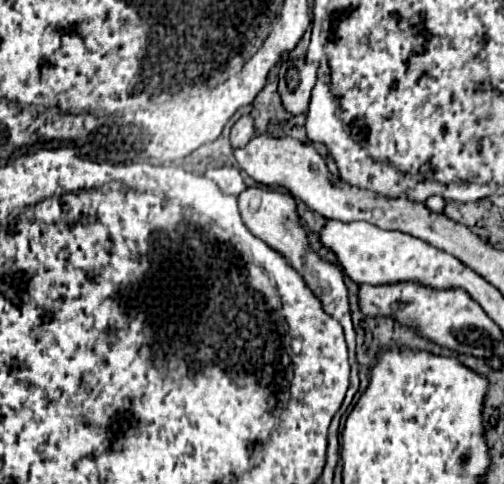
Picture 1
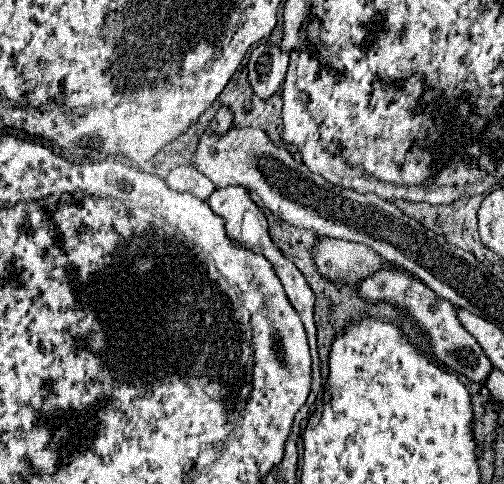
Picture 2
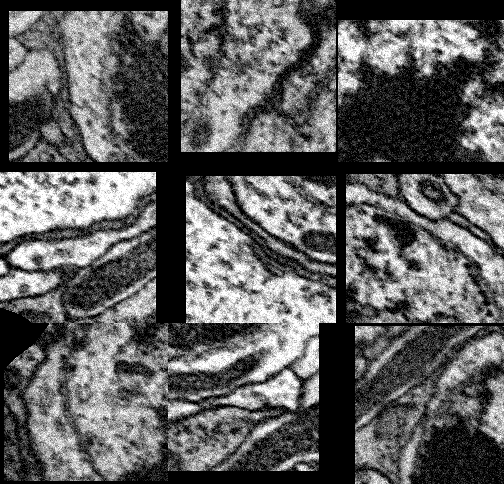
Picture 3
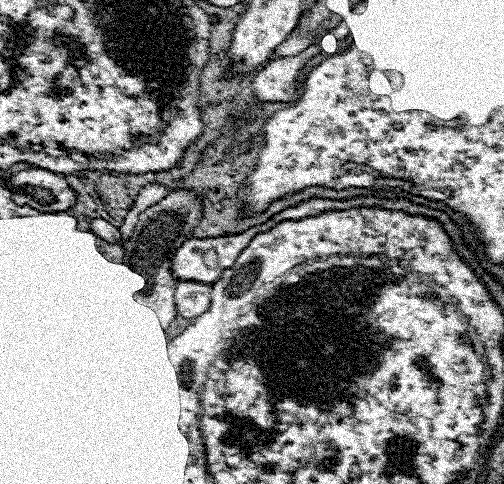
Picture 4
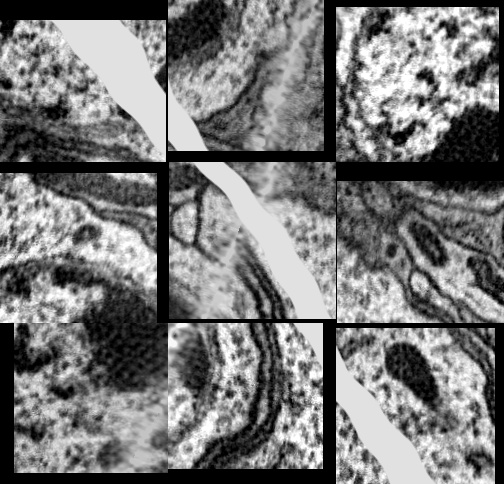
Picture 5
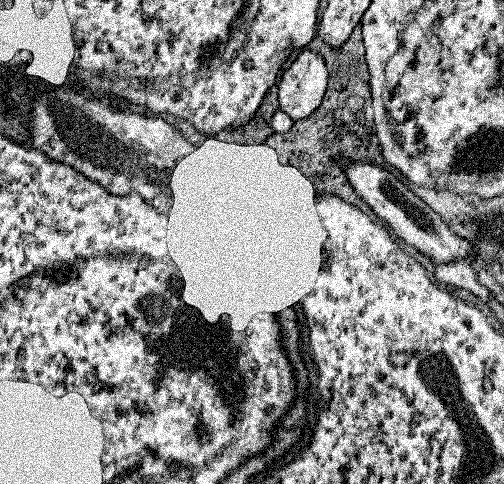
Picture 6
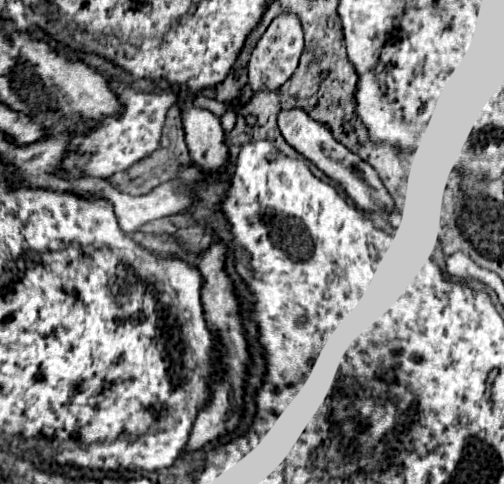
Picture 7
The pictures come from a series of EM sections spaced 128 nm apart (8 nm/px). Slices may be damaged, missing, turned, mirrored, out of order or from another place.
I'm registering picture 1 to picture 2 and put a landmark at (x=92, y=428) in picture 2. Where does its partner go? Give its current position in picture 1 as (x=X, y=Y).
(x=133, y=424)

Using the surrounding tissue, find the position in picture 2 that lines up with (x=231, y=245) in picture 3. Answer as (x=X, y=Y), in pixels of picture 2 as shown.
(x=325, y=435)

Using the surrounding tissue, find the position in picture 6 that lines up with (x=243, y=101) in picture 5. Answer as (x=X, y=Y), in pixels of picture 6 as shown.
(x=265, y=119)

